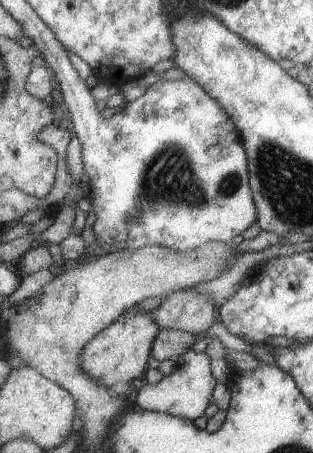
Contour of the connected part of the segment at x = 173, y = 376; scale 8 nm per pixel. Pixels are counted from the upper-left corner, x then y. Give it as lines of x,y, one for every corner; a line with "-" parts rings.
191,350
181,358
175,358
173,362
175,362
173,372
165,374
163,380
157,384
145,384
137,392
139,406
145,412
157,412
157,414
167,414
195,422
205,414
209,404
213,402
213,390
219,386
219,382
211,372
211,358
207,354
197,354
195,350

